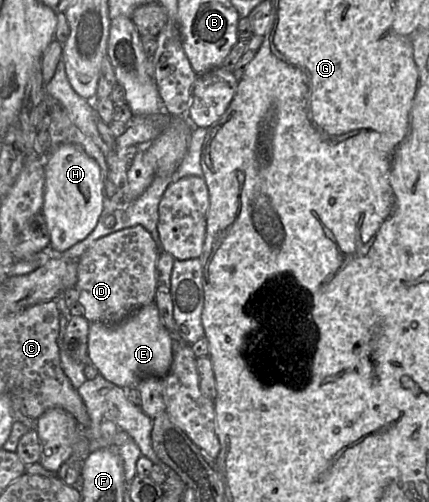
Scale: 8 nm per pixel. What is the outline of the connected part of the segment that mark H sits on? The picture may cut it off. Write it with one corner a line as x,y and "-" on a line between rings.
63,144
44,160
45,189
42,213
50,233
50,247
64,252
85,239
103,211
104,181
98,163
82,147

